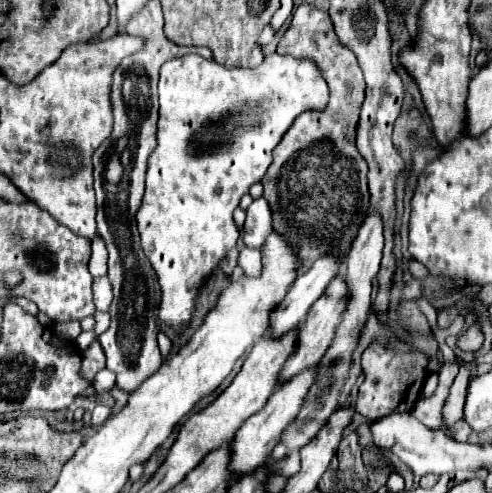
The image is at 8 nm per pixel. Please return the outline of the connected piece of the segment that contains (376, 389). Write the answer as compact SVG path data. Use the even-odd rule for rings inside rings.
M378 338L370 344L362 354L362 368L364 368L364 384L360 386L358 400L354 412L360 412L368 420L378 420L392 412L406 412L412 410L416 400L420 398L424 380L428 376L428 356L422 352L416 354L394 354L386 350L384 340Z

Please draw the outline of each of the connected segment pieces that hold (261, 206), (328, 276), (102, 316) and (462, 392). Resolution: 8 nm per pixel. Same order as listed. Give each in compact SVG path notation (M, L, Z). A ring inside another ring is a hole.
M258 198L246 210L246 224L244 224L244 244L248 248L260 248L268 234L272 232L272 214L268 202Z
M324 256L316 260L306 274L298 276L282 300L282 306L274 310L274 318L270 318L270 332L266 332L264 338L280 338L282 334L296 330L306 318L310 306L322 296L330 280L338 274L338 270L340 262Z
M96 310L96 312L94 312L94 320L96 320L94 332L96 332L96 334L102 334L102 332L108 330L108 326L110 326L110 312L100 312L100 310Z
M460 368L452 388L450 388L450 394L448 394L448 400L442 408L442 424L444 428L452 428L460 418L462 418L462 406L464 406L464 396L466 396L466 388L468 388L468 382L470 382L470 374L466 368Z

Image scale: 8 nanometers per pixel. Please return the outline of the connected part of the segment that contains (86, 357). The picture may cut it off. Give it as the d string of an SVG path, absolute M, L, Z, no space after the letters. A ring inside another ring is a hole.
M92 342L86 350L82 350L82 374L88 380L94 380L94 376L106 366L104 350L98 342Z

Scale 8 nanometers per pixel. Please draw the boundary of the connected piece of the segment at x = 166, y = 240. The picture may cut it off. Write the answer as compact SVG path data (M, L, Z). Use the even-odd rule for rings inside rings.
M184 54L166 62L160 70L160 120L158 146L148 160L146 192L136 214L142 250L150 260L160 288L160 320L172 328L184 328L194 308L194 296L200 282L212 274L214 266L236 246L240 236L232 212L252 184L260 182L272 162L272 150L282 140L298 114L322 110L330 88L318 66L310 58L290 58L270 54L256 68L228 68L198 54Z

